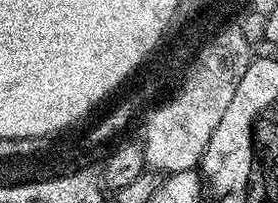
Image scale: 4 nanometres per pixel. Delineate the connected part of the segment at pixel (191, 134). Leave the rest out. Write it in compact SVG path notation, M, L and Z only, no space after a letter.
M231 28L222 40L206 50L202 59L198 58L196 69L183 80L183 87L173 95L174 106L158 105L154 109L147 140L141 143L142 155L151 171L165 176L195 169L201 163L208 140L212 140L212 132L216 132L220 125L220 119L236 93L236 84L240 84L244 72L248 72L251 61L251 43L246 42L236 28Z

